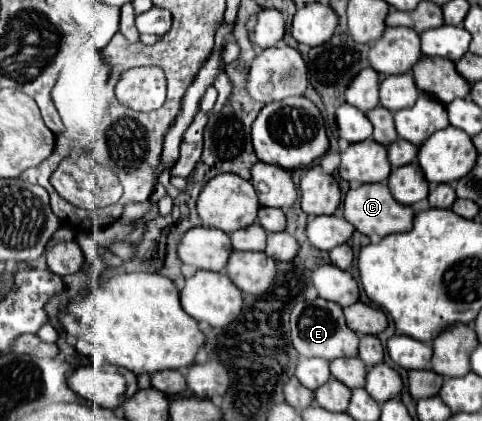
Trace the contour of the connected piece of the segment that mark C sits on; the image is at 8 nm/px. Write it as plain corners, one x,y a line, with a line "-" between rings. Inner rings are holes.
367,183
357,189
349,189
349,193
345,195
345,201
343,201
343,215
363,235
385,237
391,233
409,231
413,227
415,211
413,211
413,207
405,207
405,205
397,203
385,183

